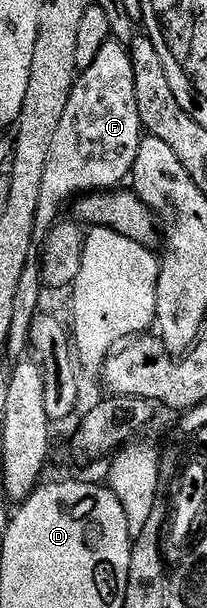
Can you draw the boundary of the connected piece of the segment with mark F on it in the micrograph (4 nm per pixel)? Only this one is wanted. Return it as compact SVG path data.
M109 38L102 50L98 50L98 58L77 75L62 122L58 122L52 156L46 162L46 175L42 177L42 198L38 198L37 237L49 235L61 219L64 204L71 205L85 194L119 189L123 185L120 183L123 180L125 183L131 175L143 137L132 55L119 40Z

